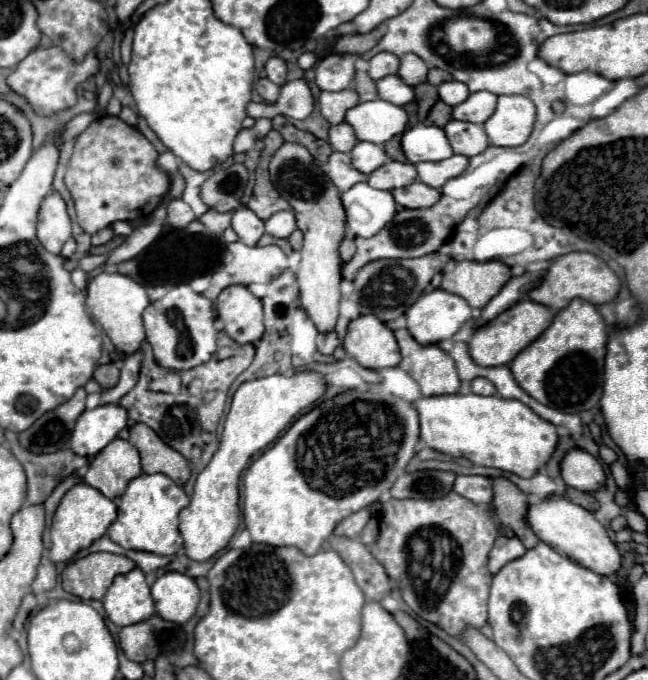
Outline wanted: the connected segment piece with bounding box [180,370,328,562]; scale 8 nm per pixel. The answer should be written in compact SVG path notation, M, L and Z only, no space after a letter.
M306 370L292 376L276 374L250 380L236 390L224 422L220 448L208 466L198 474L190 504L180 512L180 532L188 558L204 562L228 546L241 521L238 486L240 474L248 466L248 460L252 460L252 456L260 450L268 448L288 428L288 424L292 424L292 420L302 414L304 408L312 408L324 396L326 388L328 384L320 372Z

